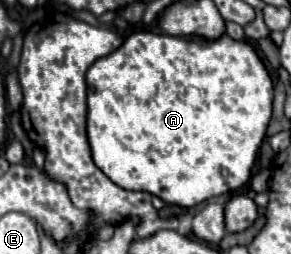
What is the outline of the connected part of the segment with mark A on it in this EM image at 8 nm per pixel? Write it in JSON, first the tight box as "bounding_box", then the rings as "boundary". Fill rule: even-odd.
{"bounding_box":[86,32,274,208],"boundary":[[[134,32],[124,40],[124,44],[114,50],[114,54],[98,58],[90,70],[86,72],[86,84],[88,84],[88,140],[92,148],[92,158],[96,166],[118,186],[126,190],[144,190],[158,198],[162,198],[168,204],[178,204],[184,208],[192,208],[212,196],[228,194],[232,190],[238,190],[244,186],[252,176],[252,166],[256,162],[258,148],[264,140],[266,126],[269,125],[272,116],[274,98],[274,84],[272,78],[256,54],[254,46],[242,40],[232,40],[228,34],[222,34],[216,40],[206,38],[180,38],[180,36],[168,36],[158,32]]]}

